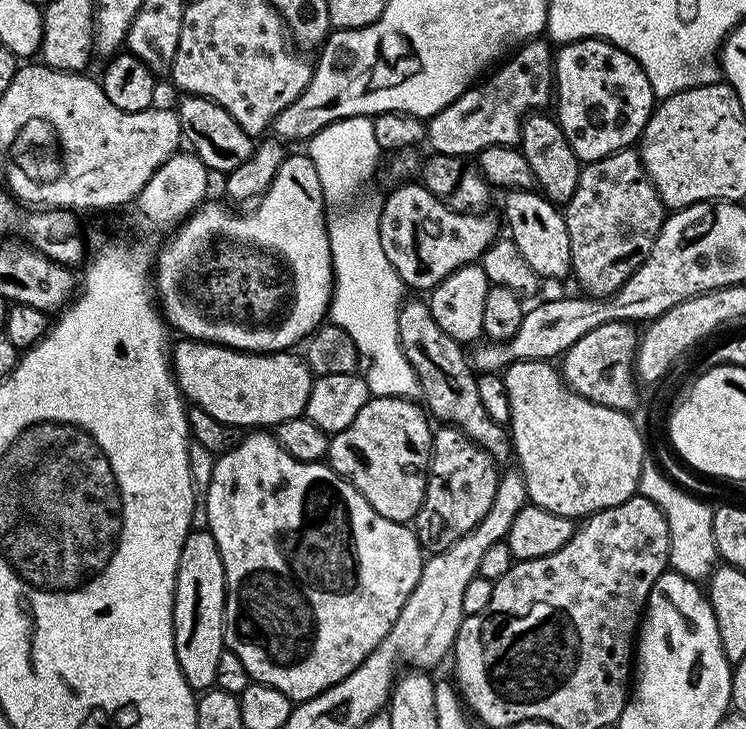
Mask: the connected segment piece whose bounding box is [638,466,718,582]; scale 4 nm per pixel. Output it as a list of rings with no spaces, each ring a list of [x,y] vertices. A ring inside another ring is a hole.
[[[645,466],[641,470],[639,495],[650,498],[662,510],[670,534],[668,562],[671,571],[682,574],[687,580],[707,581],[718,564],[714,546],[714,526],[712,525],[712,508],[704,505],[696,496],[683,492],[672,480],[664,477],[660,468]]]

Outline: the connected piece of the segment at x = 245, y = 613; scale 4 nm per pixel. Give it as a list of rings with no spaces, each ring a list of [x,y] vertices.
[[[252,430],[245,436],[248,436],[245,440],[244,437],[237,439],[229,452],[216,456],[214,474],[210,474],[206,494],[207,531],[212,533],[214,542],[218,542],[224,567],[224,643],[227,651],[242,658],[242,666],[246,666],[255,683],[274,686],[274,690],[282,690],[282,694],[294,702],[309,700],[322,694],[322,690],[342,682],[342,678],[349,676],[375,650],[378,642],[386,638],[422,574],[426,556],[416,540],[415,531],[408,524],[396,524],[390,518],[382,518],[382,514],[375,512],[370,502],[358,494],[356,487],[343,480],[327,463],[294,458],[282,450],[275,435],[268,430]]]

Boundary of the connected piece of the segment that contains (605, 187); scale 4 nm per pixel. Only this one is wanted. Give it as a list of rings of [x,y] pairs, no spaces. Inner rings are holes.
[[[635,147],[624,148],[601,160],[587,161],[580,169],[578,186],[563,205],[570,233],[571,275],[592,298],[611,298],[646,262],[664,225],[666,209],[648,181]]]

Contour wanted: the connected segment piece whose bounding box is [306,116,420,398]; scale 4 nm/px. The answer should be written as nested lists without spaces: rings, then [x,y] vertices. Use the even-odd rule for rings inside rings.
[[[348,116],[344,120],[335,120],[327,124],[318,134],[314,134],[306,144],[306,155],[314,162],[314,170],[318,170],[318,182],[322,182],[324,203],[330,209],[326,219],[328,222],[328,241],[332,251],[332,303],[330,320],[353,339],[357,354],[366,362],[362,375],[368,383],[372,396],[403,396],[416,398],[420,396],[420,383],[406,358],[402,354],[402,346],[398,338],[398,314],[400,305],[406,299],[406,285],[400,275],[390,266],[390,258],[386,258],[386,250],[382,250],[382,234],[380,233],[380,208],[367,204],[364,200],[356,200],[356,195],[368,184],[368,179],[376,172],[376,163],[382,159],[378,142],[374,142],[374,126],[367,116]]]

